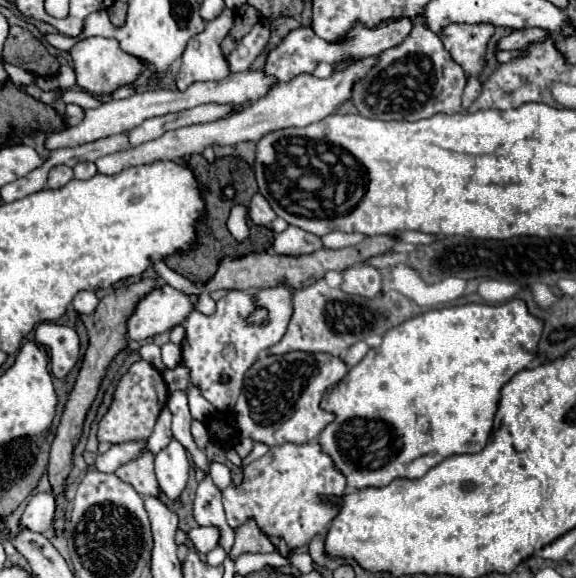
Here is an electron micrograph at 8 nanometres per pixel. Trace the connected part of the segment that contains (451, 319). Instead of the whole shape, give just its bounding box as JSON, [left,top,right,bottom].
[319,300,543,490]

